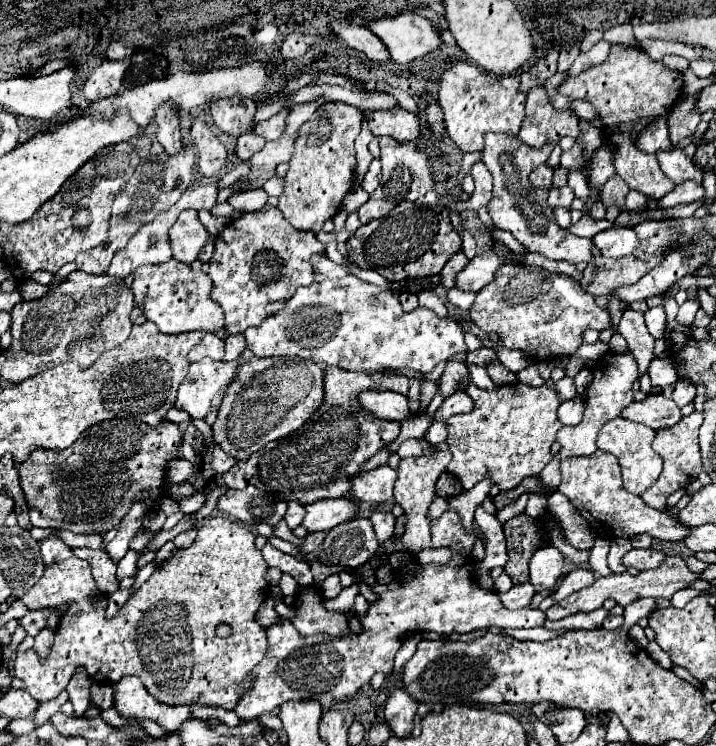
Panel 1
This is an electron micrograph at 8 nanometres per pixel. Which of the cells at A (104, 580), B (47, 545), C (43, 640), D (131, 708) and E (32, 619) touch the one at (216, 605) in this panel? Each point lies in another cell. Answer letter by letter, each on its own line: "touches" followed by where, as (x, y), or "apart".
A: touches (90, 570)
B: touches (59, 561)
C: touches (48, 652)
D: touches (149, 692)
E: touches (45, 608)

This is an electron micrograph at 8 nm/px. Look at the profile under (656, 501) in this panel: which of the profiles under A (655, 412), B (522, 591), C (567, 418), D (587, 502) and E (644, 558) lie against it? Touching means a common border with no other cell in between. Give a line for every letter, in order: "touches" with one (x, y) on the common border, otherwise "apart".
A: touches (670, 426)
B: apart
C: apart
D: touches (651, 506)
E: apart

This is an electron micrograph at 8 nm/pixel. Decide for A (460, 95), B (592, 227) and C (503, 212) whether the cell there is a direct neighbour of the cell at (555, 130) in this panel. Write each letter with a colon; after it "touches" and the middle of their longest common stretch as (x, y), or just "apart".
A: touches (524, 113)
B: apart
C: touches (534, 146)

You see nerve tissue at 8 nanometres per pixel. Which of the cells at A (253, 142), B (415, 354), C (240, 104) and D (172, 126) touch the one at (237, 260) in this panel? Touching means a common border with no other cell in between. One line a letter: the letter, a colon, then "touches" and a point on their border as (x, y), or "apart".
A: apart
B: touches (291, 295)
C: apart
D: apart

